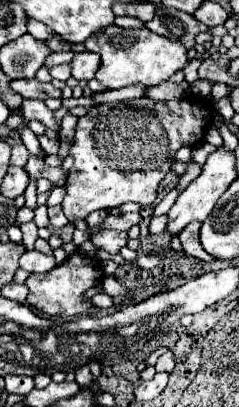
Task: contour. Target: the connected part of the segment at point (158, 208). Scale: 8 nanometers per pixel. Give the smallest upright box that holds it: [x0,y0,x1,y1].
[153,189,179,217]

